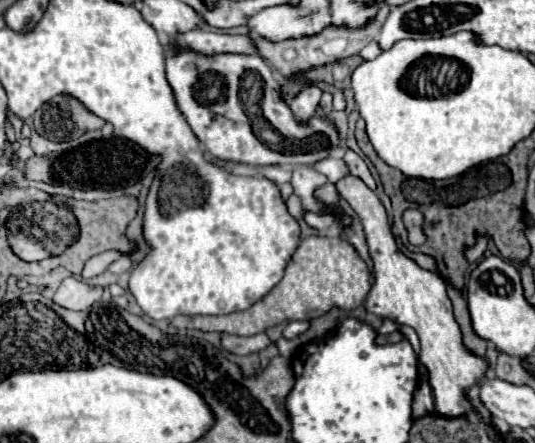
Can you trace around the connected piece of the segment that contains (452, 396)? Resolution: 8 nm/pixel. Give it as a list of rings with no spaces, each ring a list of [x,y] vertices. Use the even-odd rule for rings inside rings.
[[[343,177],[337,183],[337,191],[361,219],[369,251],[375,263],[375,283],[367,295],[365,309],[381,319],[391,319],[399,325],[409,325],[415,329],[421,341],[421,361],[429,371],[435,411],[443,417],[469,417],[475,411],[475,403],[469,397],[469,391],[487,375],[489,361],[485,357],[479,359],[479,355],[471,355],[471,351],[463,347],[459,323],[455,323],[453,307],[445,293],[445,281],[439,275],[421,269],[413,259],[409,259],[397,249],[385,207],[359,177]]]

